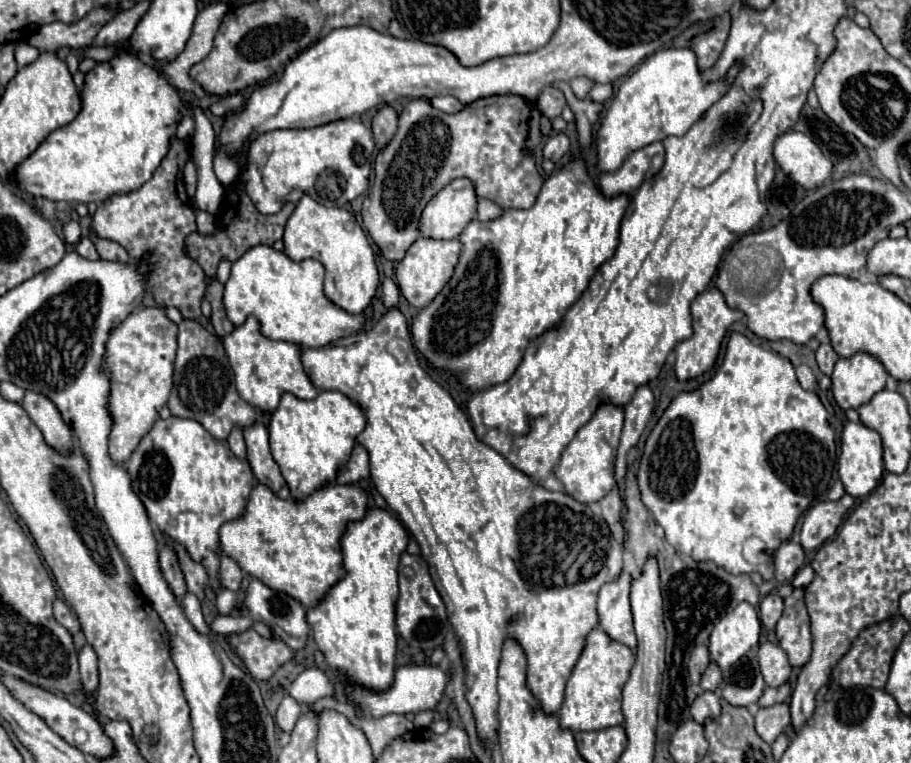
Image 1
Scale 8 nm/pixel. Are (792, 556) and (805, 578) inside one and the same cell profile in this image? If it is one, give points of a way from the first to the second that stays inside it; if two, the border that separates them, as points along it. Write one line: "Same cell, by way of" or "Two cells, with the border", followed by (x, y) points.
Two cells, with the border (790, 583), (792, 581), (792, 578), (794, 578), (794, 576), (798, 573), (798, 570), (801, 570), (808, 563)

